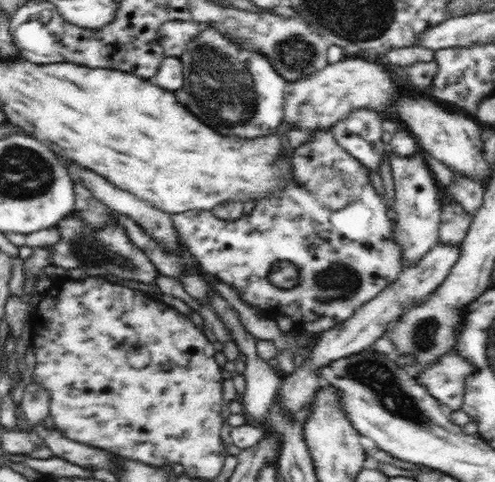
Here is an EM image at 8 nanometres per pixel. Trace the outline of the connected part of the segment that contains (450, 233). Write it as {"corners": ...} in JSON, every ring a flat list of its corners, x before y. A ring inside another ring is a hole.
{"corners":[[444,200,441,209,439,239,448,246,458,246,464,240,473,218,458,205,458,202]]}

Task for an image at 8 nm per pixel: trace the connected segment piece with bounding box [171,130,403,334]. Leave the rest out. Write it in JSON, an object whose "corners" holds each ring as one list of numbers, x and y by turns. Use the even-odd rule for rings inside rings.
{"corners":[[332,130,328,131,312,131,311,134,314,138,300,146,294,148,294,160,292,160,292,176,288,180,288,184,274,192,274,194,268,194,260,200,256,200,256,207,251,214,242,216,239,220,234,222,226,222,220,220,212,214,212,211,187,211,182,212,180,215,172,215,172,221,176,230,179,232,181,242,185,244,187,250,195,257,195,260,199,263,199,266,207,274,211,274,215,280,225,282,229,284,230,288,236,291,244,302,247,302,250,306,258,308,263,316,270,319,276,319,278,316,286,315,290,316,295,322,296,329,302,333,324,332,324,330,330,330,338,324,342,324,344,320,348,320,359,306,366,304,369,300,372,300,375,296,378,296,384,288,391,285,397,278,403,268,403,258,401,255,400,246,395,243,393,235,391,234,393,222,387,216,387,205,382,199,382,196,378,194,374,186,370,181,370,171,359,160,356,160,346,150,340,147,340,144,336,143],[280,260,287,260,297,265,299,272,298,282,294,288,283,289,274,286,274,284,268,282,268,270,272,264,280,262]]}

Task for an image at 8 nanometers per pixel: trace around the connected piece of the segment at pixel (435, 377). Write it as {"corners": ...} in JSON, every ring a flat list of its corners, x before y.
{"corners":[[454,350,444,357,438,358,436,364,430,364,428,368,424,368,424,372,416,373,414,379,424,385,436,400,447,404,453,411,456,411,462,407,465,382,473,375,474,367,471,363,462,358,457,350]]}

